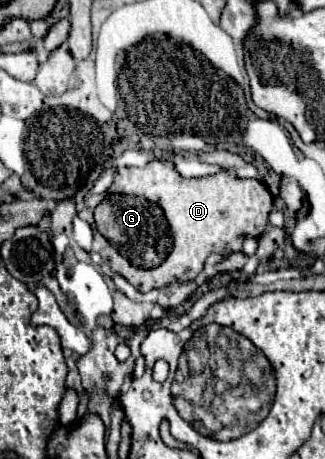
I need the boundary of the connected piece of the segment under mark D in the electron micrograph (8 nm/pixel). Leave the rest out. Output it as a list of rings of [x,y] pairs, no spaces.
[[[154,159],[150,165],[142,169],[140,167],[120,169],[108,193],[140,195],[150,203],[156,203],[164,211],[164,217],[168,219],[170,225],[174,249],[170,251],[166,261],[162,261],[154,269],[136,269],[120,253],[116,253],[114,247],[98,233],[93,211],[90,209],[78,211],[78,216],[88,222],[92,228],[92,251],[100,253],[100,257],[112,267],[112,271],[122,275],[140,293],[162,289],[176,281],[184,283],[196,279],[196,275],[202,271],[206,259],[212,253],[228,257],[234,251],[242,251],[244,237],[248,235],[260,237],[270,225],[268,215],[274,211],[274,197],[258,179],[238,179],[226,171],[200,179],[184,179],[172,167],[170,161],[158,161],[158,159]]]

